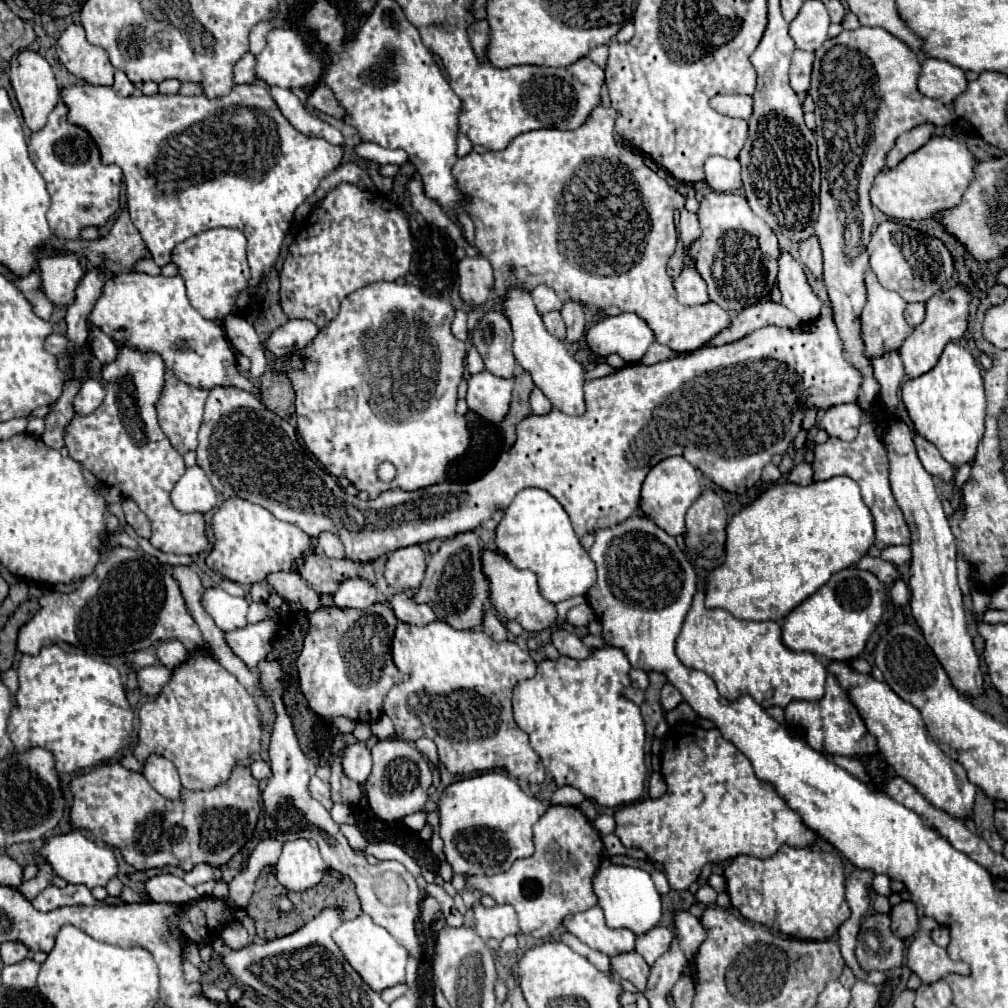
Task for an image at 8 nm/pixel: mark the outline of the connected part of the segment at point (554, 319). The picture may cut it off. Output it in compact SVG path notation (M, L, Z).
M560 311L544 313L544 315L542 315L542 319L544 319L546 329L548 329L554 337L558 337L558 339L560 339L560 335L566 335L566 327L564 327L564 321L562 321L562 317L560 317Z

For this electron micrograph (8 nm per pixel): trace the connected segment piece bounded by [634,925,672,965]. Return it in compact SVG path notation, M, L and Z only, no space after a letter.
M654 927L648 935L644 935L644 939L636 941L636 953L640 953L648 965L654 965L654 961L670 947L672 943L672 931L668 927Z

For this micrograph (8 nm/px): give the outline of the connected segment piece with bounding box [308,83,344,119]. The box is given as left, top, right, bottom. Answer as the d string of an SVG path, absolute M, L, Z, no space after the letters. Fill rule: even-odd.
M318 83L318 85L314 87L314 91L308 93L308 105L310 105L312 109L322 111L322 113L326 113L326 115L332 115L332 117L336 117L336 119L344 115L344 109L336 103L332 91L328 91L328 87L322 85L322 83Z

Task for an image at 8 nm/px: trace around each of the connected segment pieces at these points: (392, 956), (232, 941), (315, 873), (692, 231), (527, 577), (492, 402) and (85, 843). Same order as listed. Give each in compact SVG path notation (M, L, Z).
M360 915L352 921L344 921L334 933L334 943L344 953L346 961L352 965L352 969L374 989L384 991L400 981L406 979L406 957L408 951L380 925L376 925L368 915Z
M238 921L230 923L228 927L224 927L224 931L220 933L220 937L222 937L222 941L224 941L230 949L242 949L242 947L246 947L246 945L250 943L248 931L246 931L244 925L238 923Z
M306 839L286 843L276 863L276 879L288 891L306 891L320 883L326 863Z
M682 209L682 215L680 215L680 237L682 237L684 245L690 245L692 239L696 239L696 235L700 235L696 213L690 213L690 211Z
M484 551L482 563L484 563L484 573L488 575L490 581L490 601L502 619L516 619L530 633L540 633L544 629L558 625L556 605L540 595L538 581L532 571L520 571L512 567L512 563L508 563L508 559L502 553L490 553L490 551Z
M482 371L470 375L466 403L472 411L490 423L498 423L508 413L512 395L512 379L496 379L492 373Z
M74 829L70 833L64 835L52 835L42 847L40 847L40 857L52 867L54 875L62 877L66 883L72 885L86 885L88 889L94 889L96 885L106 885L116 873L116 857L112 853L112 848L108 845L100 847L94 841L90 841L88 837L82 835L82 831Z

